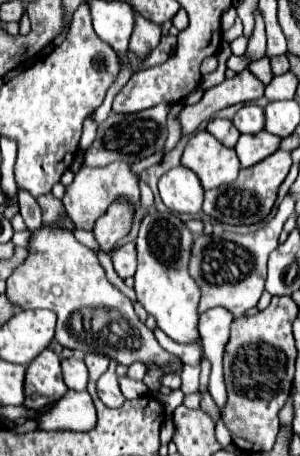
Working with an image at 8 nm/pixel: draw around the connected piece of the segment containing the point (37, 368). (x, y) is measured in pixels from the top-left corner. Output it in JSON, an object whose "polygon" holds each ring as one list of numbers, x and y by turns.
{"polygon":[[44,350,36,360,26,368,24,382,24,406,30,410,38,410,48,402,56,402,64,396,66,384,60,374,60,358,52,350]]}

